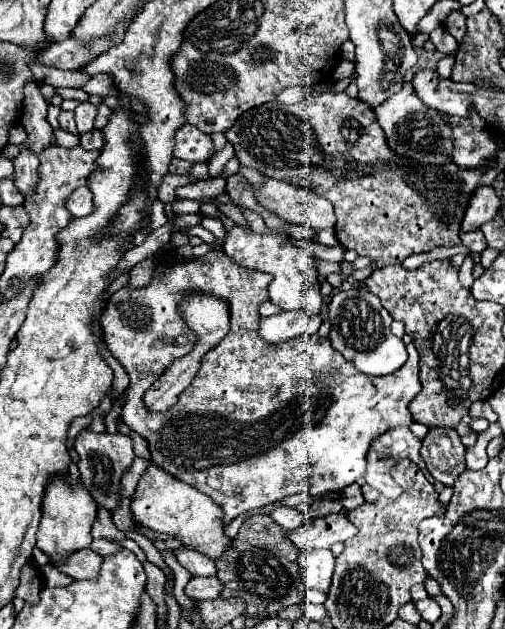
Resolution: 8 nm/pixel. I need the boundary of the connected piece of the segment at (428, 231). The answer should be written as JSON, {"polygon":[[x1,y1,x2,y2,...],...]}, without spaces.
{"polygon":[[326,92,326,94,316,94,316,96,308,96,304,98,302,102,298,104,292,104,292,106,286,106,286,104,278,104,278,102,268,102,268,104,262,104,258,108,252,108,248,112,244,112,230,130,224,132,228,142,234,146,236,150,236,158,240,162,240,166,246,166,246,168,254,168,258,170,262,176,266,178,274,178,274,180,282,180,282,182,290,182,290,184,296,184,296,186,304,186,308,190,314,190,318,196,330,200,336,212,336,238,340,240,340,244,344,248,350,248,350,250,356,250,360,256,370,256,374,262,372,266,376,268,384,268,386,264,396,264,396,262,402,262,406,256,410,254,420,254,420,252,428,252,428,250,434,250,434,248,442,248,442,246,458,246,460,244,460,232,462,232,462,216,470,204,470,196,474,194,474,190,478,188,478,182,482,180,482,176,486,174,486,168,458,168,456,164,444,164,444,166,422,166,422,164,414,164,414,162,408,162,406,158,400,158,396,152,392,152,388,146,386,146,386,140,384,140,384,132,382,128,378,126,376,122,376,114,372,108,368,108,364,102,360,102,358,98,350,98,346,92]]}

